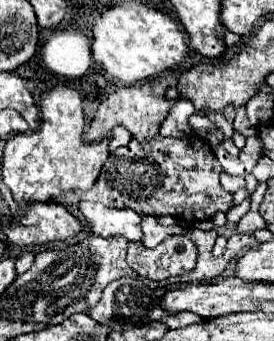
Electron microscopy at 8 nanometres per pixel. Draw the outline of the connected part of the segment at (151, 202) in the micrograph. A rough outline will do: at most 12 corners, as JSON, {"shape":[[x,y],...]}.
{"shape":[[197,135],[119,147],[83,201],[205,221],[233,209]]}

